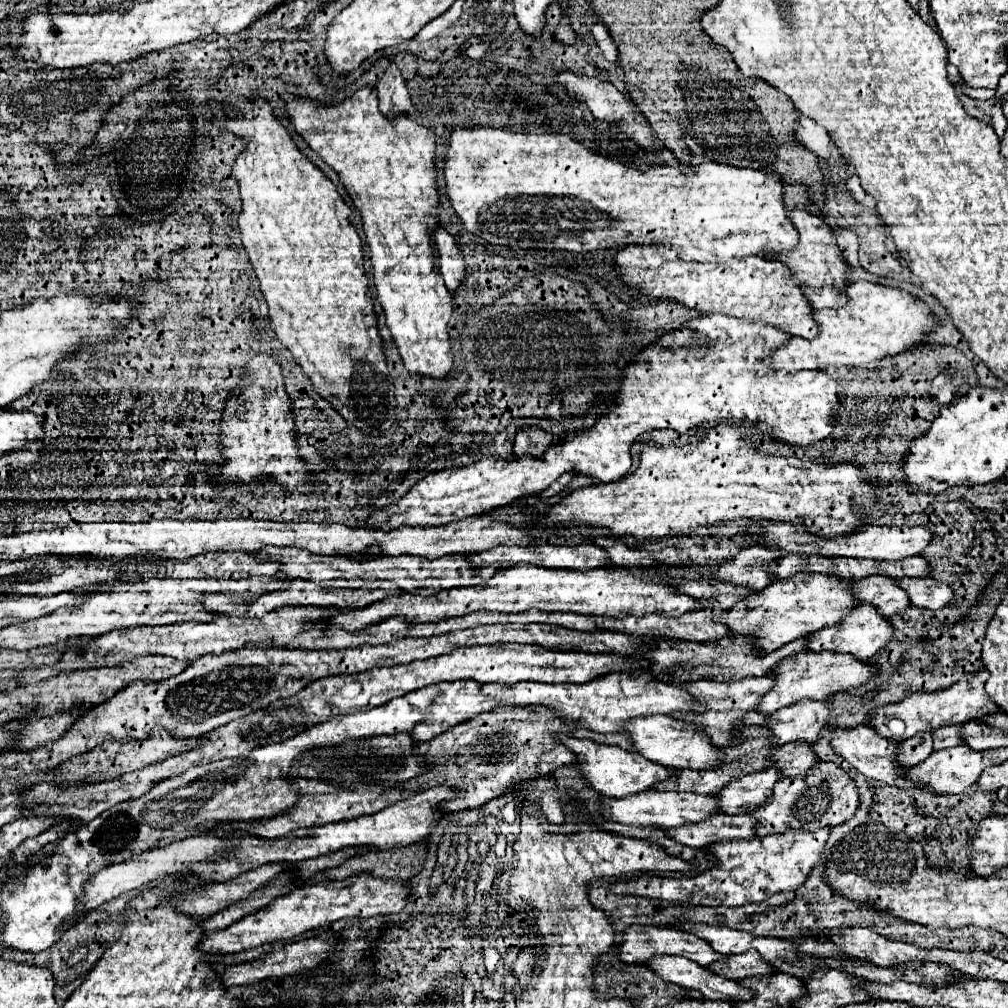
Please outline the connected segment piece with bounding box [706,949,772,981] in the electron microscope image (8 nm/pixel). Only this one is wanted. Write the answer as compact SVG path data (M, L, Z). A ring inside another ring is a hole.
M748 949L742 955L730 955L726 961L718 959L712 965L706 967L708 971L726 977L726 979L744 979L754 975L770 975L772 967L768 961L762 961L760 953L754 953L754 949Z

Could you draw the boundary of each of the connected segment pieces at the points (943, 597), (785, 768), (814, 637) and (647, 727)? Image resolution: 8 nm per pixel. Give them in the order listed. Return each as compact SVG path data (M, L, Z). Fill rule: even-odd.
M920 577L920 579L898 579L896 585L900 585L908 597L910 603L916 607L926 607L926 609L942 609L946 607L954 593L946 583L940 583L932 577Z
M808 743L798 745L782 745L768 755L768 761L774 769L778 769L784 777L806 775L806 771L818 763Z
M856 603L854 609L836 625L830 625L818 633L812 633L808 637L808 649L814 653L824 651L836 651L836 653L850 653L854 657L858 657L858 661L868 661L878 649L882 649L886 645L886 641L890 641L892 629L888 625L888 621L884 617L878 615L878 611L872 605L866 603Z
M650 715L650 717L636 717L628 721L626 733L632 739L632 745L636 753L646 757L648 761L654 761L658 765L670 767L670 769L710 769L722 761L722 751L710 745L708 737L694 729L694 725L686 725L670 715Z

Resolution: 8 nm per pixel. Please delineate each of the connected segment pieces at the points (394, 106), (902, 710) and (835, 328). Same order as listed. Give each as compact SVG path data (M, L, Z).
M390 63L382 79L376 83L378 99L380 99L380 111L386 117L398 117L406 115L410 109L410 91L406 87L406 81L402 79L400 69L396 63Z
M982 669L978 673L972 673L972 675L956 681L948 689L932 691L932 693L924 693L924 691L912 693L898 703L890 703L890 705L882 705L882 707L872 709L868 713L868 723L882 737L886 737L890 741L904 741L904 739L914 737L920 731L934 731L938 727L946 727L946 725L960 725L960 723L968 723L968 721L978 721L984 715L998 713L998 707L984 691L986 679L988 679L988 671Z
M868 281L848 283L844 291L848 297L844 307L812 311L818 325L814 339L790 337L780 349L764 357L764 363L768 365L770 361L772 369L786 369L790 373L800 369L824 369L824 365L866 365L920 345L926 331L930 333L938 327L938 319L928 311L924 301L906 291Z

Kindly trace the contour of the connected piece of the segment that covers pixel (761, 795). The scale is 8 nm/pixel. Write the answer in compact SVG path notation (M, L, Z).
M764 769L740 779L730 781L716 797L718 797L718 811L726 815L740 815L750 813L758 805L766 803L772 797L772 787L778 781L778 773L774 769Z

